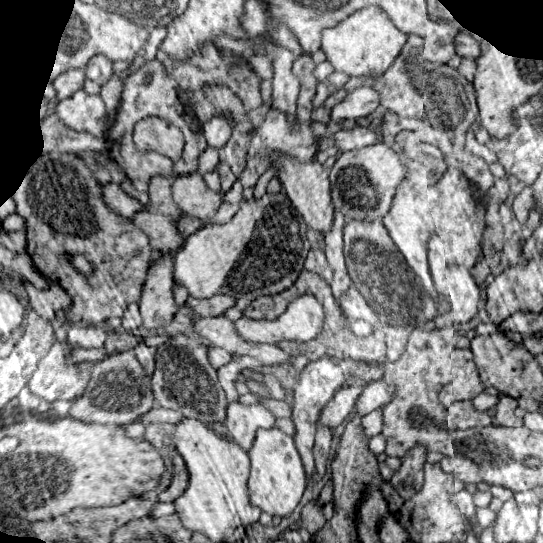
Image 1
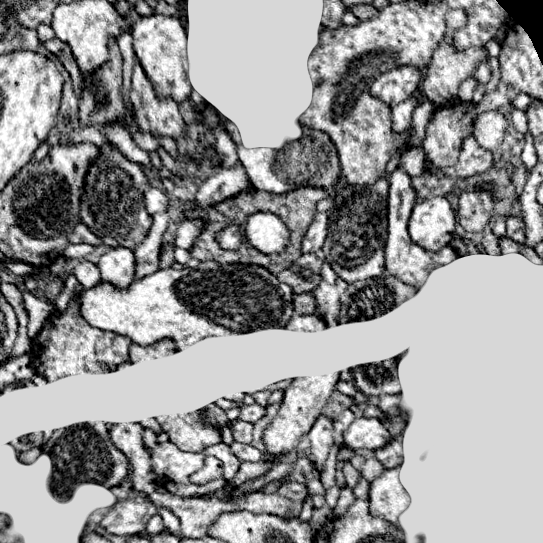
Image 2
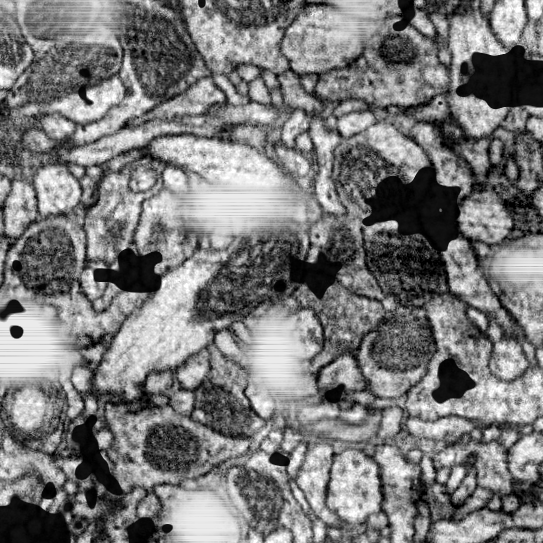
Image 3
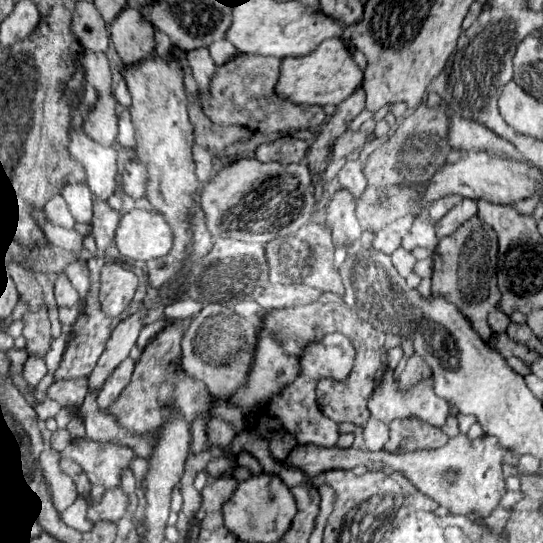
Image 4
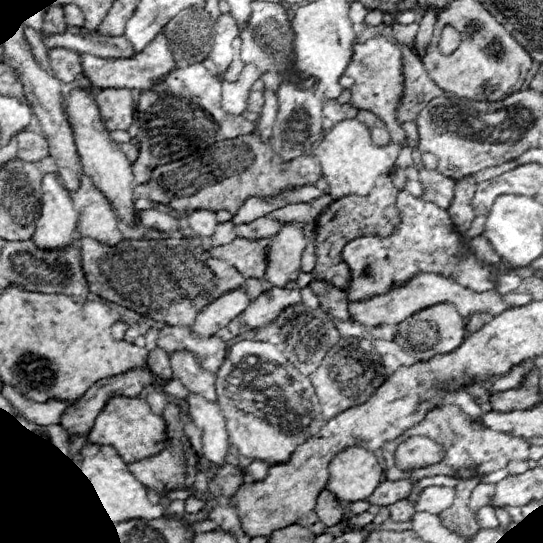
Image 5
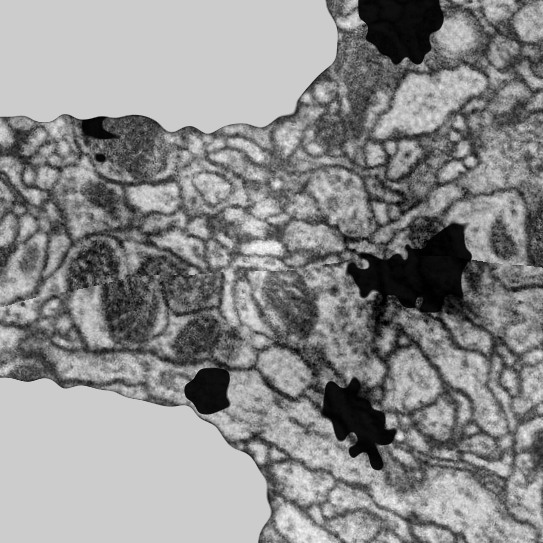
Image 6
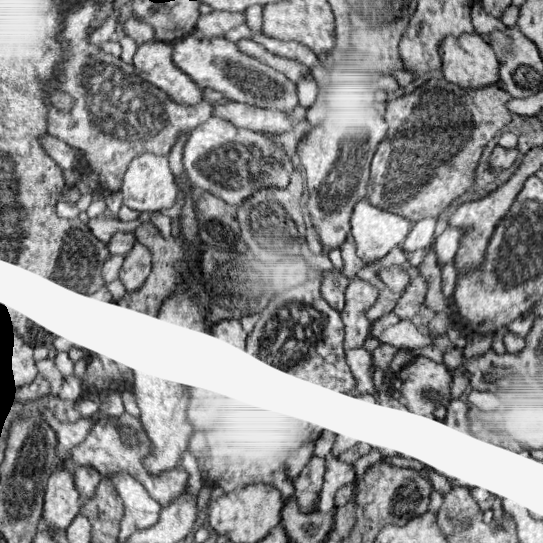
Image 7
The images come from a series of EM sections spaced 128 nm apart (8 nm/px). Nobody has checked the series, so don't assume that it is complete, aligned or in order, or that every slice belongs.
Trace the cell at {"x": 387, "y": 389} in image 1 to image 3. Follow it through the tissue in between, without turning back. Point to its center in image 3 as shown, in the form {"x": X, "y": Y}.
{"x": 390, "y": 424}

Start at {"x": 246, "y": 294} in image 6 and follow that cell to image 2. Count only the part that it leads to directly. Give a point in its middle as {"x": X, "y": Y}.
{"x": 228, "y": 183}

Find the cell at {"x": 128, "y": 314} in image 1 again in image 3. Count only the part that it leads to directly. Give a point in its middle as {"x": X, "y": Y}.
{"x": 160, "y": 382}

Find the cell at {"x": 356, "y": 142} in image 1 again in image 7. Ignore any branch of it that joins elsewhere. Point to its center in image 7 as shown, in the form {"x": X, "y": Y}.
{"x": 212, "y": 62}

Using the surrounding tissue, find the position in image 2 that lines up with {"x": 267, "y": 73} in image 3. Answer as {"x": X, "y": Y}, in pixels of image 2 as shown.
{"x": 350, "y": 488}

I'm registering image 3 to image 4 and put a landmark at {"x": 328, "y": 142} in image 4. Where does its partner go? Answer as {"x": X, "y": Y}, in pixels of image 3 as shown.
{"x": 318, "y": 114}

